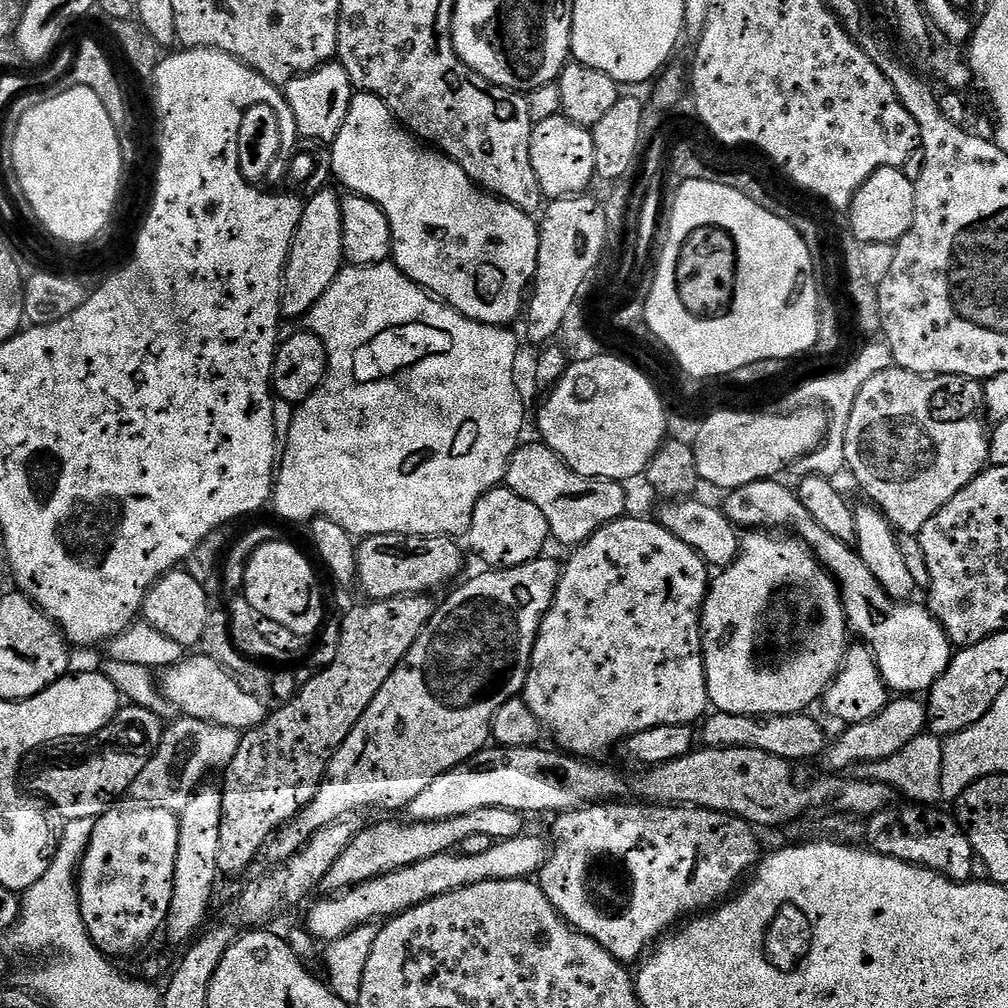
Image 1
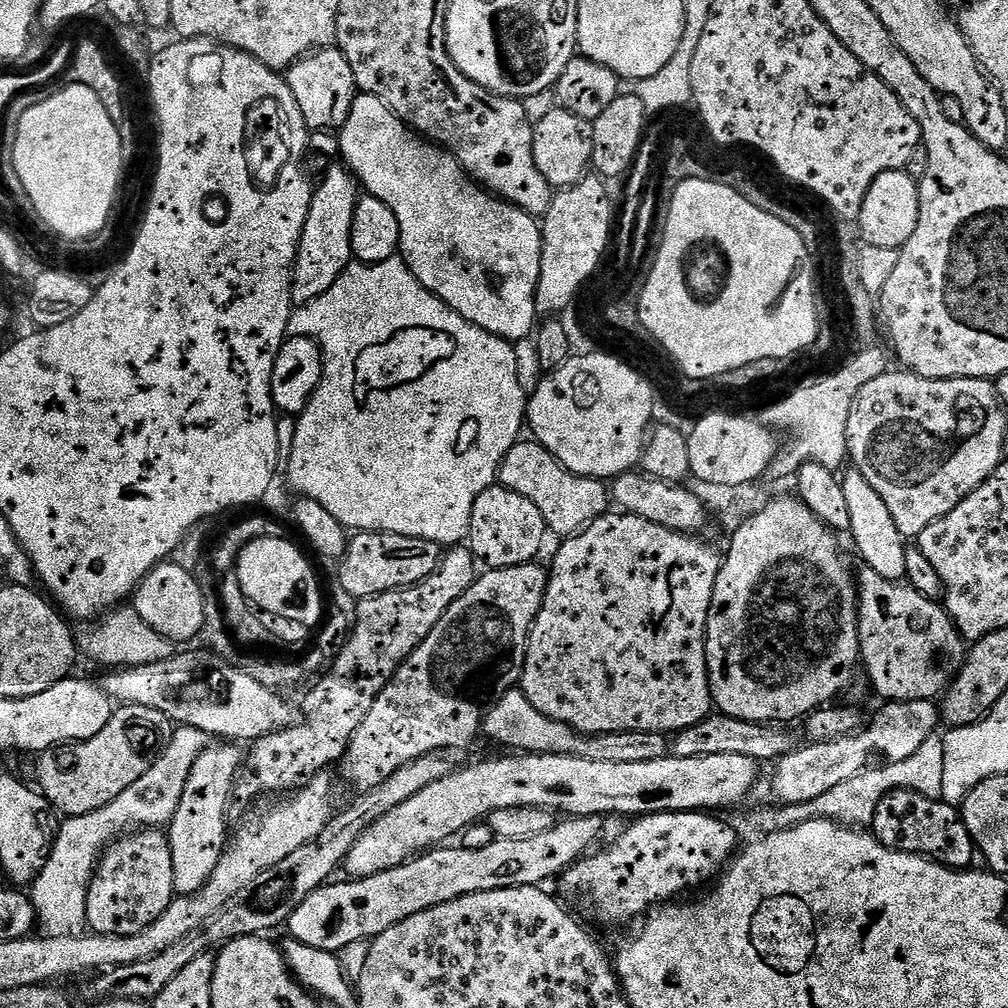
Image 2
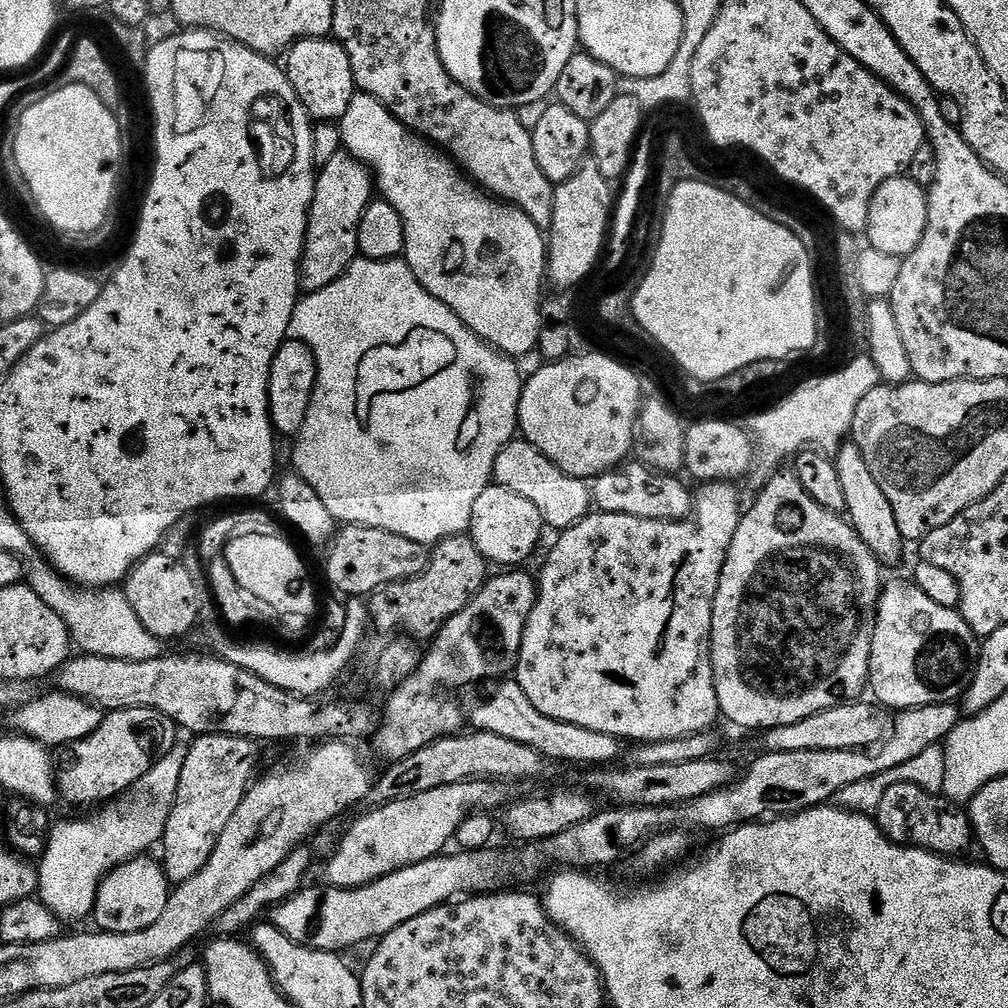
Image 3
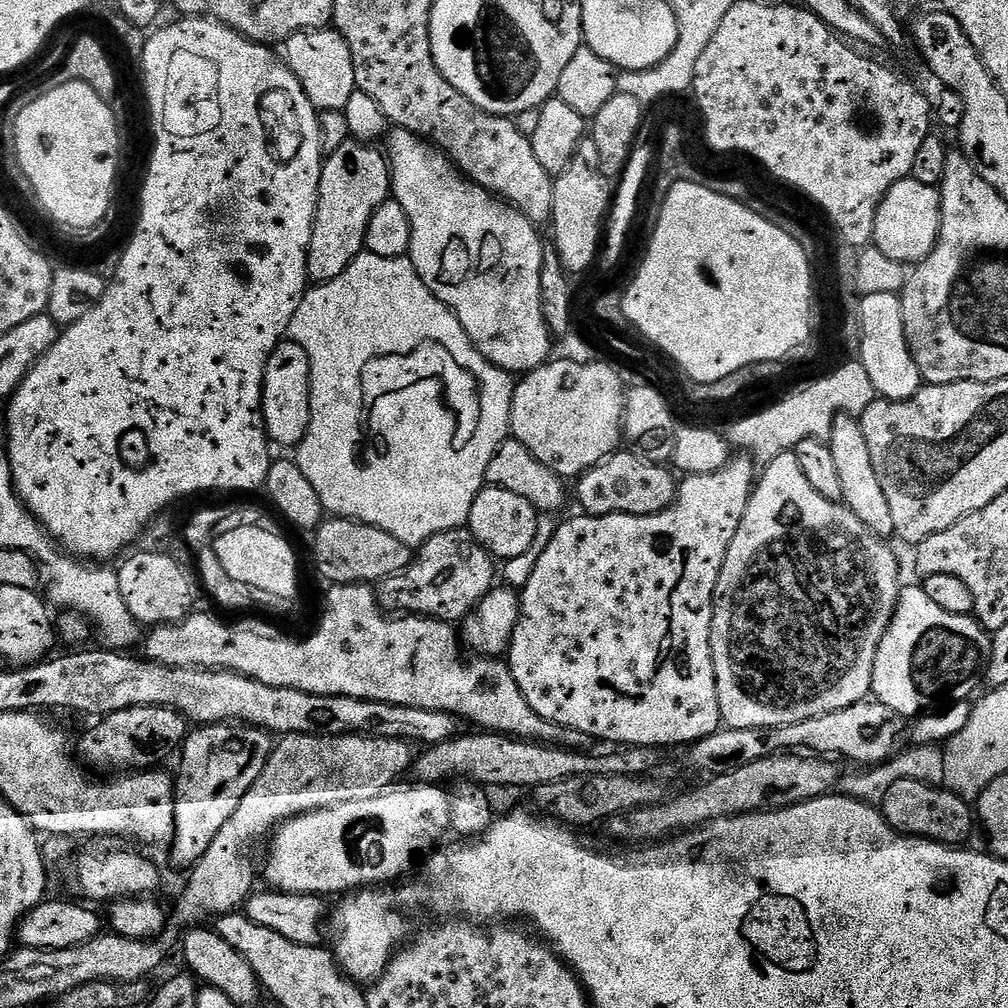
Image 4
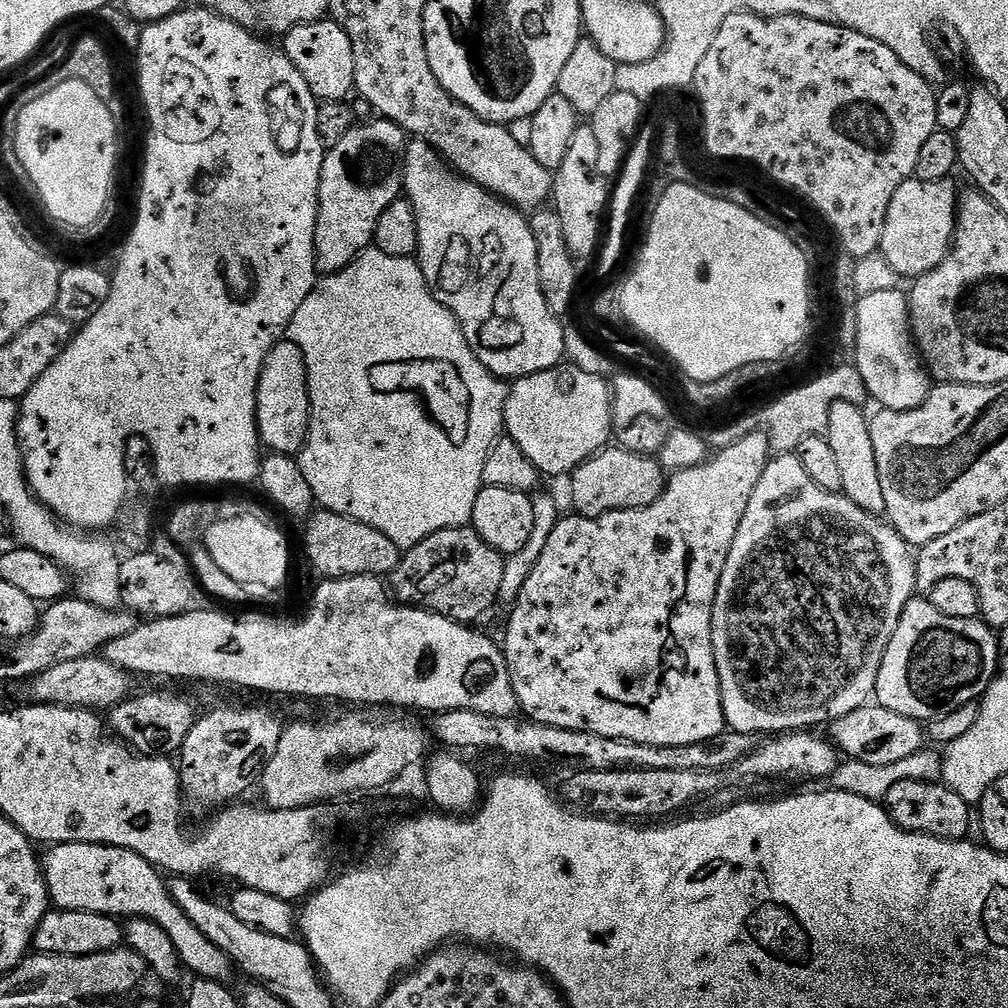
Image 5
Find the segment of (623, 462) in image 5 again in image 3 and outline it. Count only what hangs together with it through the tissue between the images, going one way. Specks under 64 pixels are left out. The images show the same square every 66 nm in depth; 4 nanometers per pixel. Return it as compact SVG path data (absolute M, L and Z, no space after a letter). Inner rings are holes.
M625 462L591 481L592 503L601 512L617 512L647 520L682 520L692 511L693 493L676 474L651 471L645 464Z

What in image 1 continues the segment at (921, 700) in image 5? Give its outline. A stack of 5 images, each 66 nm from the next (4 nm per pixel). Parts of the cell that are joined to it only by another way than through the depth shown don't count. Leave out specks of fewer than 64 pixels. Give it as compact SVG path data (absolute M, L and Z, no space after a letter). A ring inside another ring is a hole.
M773 478L750 482L741 488L731 489L725 495L728 497L725 498L724 504L722 503L722 510L728 515L729 520L741 529L791 530L799 539L803 540L812 549L812 553L816 555L820 565L827 568L836 583L839 584L840 597L844 603L844 613L848 618L848 627L855 635L857 632L861 636L857 637L872 652L878 670L885 682L888 683L889 689L896 694L927 693L942 678L942 674L948 668L948 663L954 655L954 645L949 640L946 630L934 619L931 611L923 603L920 603L920 605L916 604L917 602L893 600L890 594L886 594L886 590L880 585L878 578L874 578L874 574L870 574L866 562L862 562L862 558L855 547L834 538L834 534L822 530L822 526L818 526L818 522L814 522L814 518L810 518L806 506L802 506L802 502L796 497L795 491L791 487L787 488L786 485L779 484L780 482L779 479Z

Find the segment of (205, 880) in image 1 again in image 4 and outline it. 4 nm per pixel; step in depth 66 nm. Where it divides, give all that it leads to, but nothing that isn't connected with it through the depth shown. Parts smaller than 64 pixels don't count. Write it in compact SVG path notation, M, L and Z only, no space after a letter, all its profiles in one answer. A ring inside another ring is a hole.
M209 724L189 731L179 749L180 769L174 772L174 834L170 851L172 860L183 870L210 850L210 842L218 838L218 830L230 822L230 814L238 810L242 798L258 782L258 774L266 766L274 747L274 740L263 728Z

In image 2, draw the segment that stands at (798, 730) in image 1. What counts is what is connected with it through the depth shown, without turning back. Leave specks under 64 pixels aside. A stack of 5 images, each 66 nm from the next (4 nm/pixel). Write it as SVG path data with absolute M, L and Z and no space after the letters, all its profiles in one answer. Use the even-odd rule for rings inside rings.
M710 714L702 722L675 733L670 752L678 758L706 758L706 754L746 754L746 758L754 758L757 762L775 762L798 747L795 734L784 728L787 727L775 723L755 724L742 718Z

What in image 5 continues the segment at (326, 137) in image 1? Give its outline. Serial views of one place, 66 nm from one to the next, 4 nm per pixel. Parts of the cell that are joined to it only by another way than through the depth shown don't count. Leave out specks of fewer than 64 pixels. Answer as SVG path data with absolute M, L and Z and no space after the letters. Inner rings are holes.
M331 18L315 20L294 26L282 37L282 50L290 58L294 70L306 78L306 86L310 86L312 95L320 102L347 101L348 95L353 95L356 83L354 82L354 46L350 42L350 34L338 22Z

